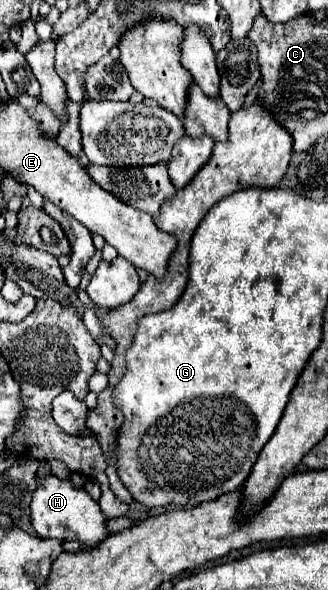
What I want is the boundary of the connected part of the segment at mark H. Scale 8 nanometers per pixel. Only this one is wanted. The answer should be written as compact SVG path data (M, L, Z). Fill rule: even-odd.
M47 474L41 478L35 476L37 488L31 500L31 524L41 538L57 538L57 540L79 540L95 548L101 540L105 540L111 532L107 530L107 518L101 512L99 504L83 490L77 488L69 478L61 480L55 474Z

